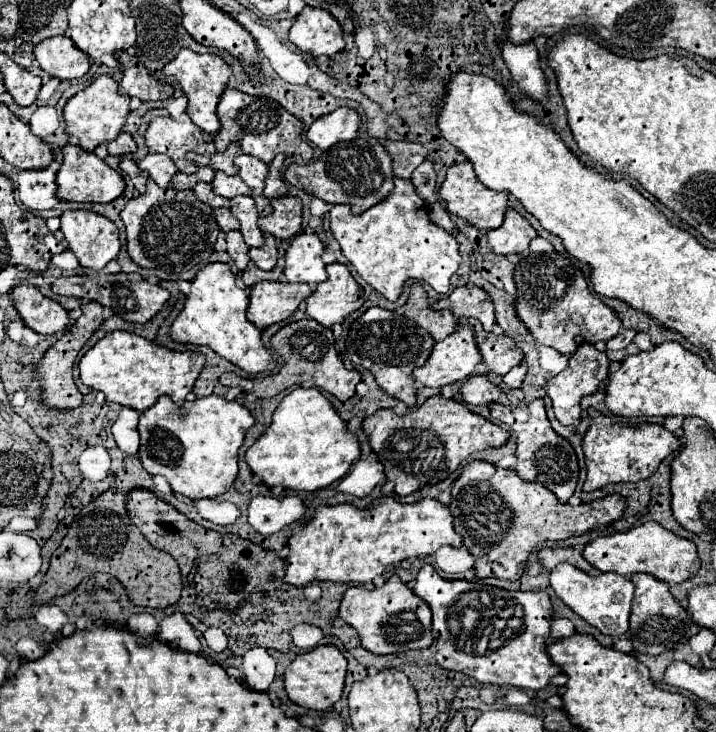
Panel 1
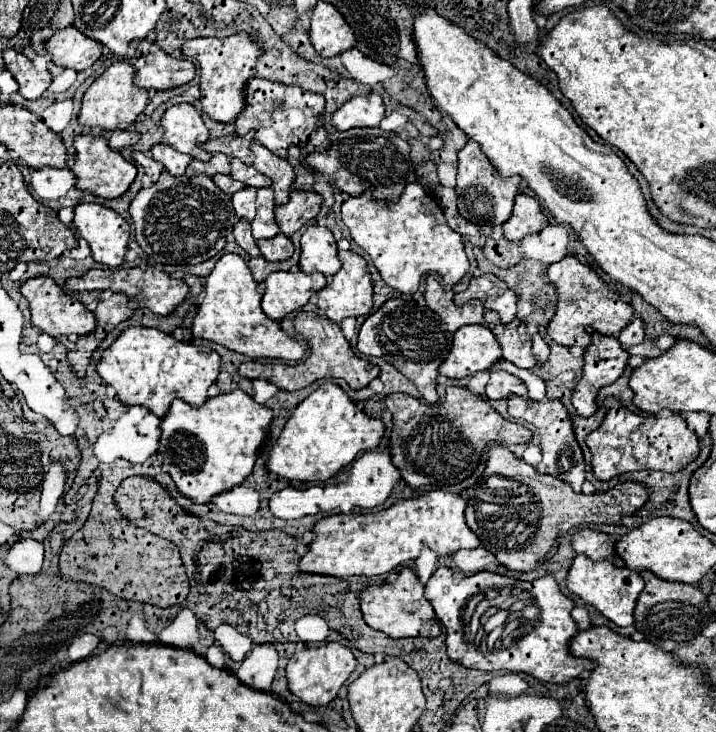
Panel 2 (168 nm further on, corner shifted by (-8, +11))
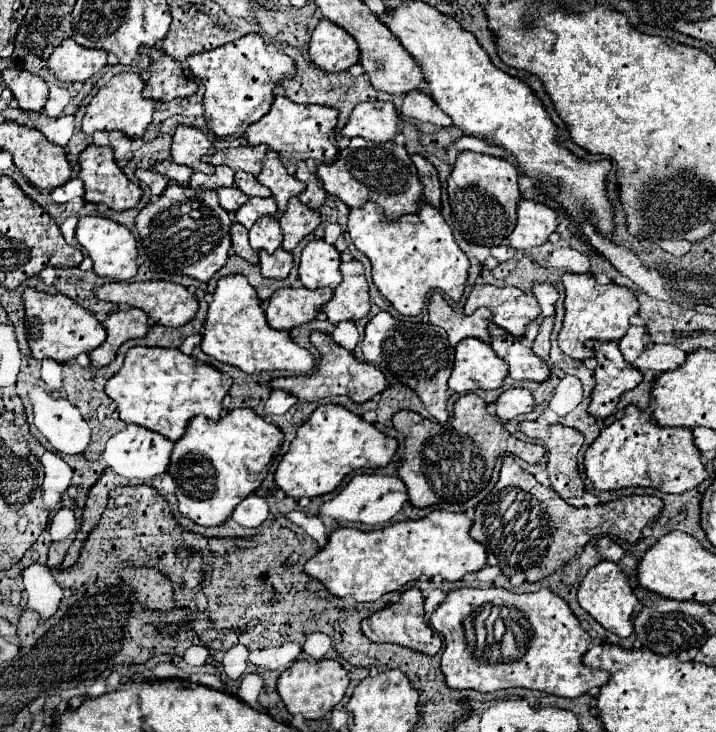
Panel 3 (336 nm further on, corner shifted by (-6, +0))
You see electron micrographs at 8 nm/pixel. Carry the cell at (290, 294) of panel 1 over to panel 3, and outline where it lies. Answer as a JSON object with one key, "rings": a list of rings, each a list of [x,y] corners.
{"rings":[[[329,287],[321,289],[279,289],[273,293],[267,305],[267,323],[273,329],[291,331],[303,323],[309,323],[317,317],[321,307],[331,299],[333,291]]]}

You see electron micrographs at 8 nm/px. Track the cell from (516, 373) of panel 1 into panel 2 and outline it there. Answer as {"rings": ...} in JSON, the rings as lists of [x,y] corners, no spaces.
{"rings":[[[533,334],[533,356],[537,360],[537,366],[547,362],[547,358],[549,358],[549,346],[543,342],[543,338],[539,334]]]}

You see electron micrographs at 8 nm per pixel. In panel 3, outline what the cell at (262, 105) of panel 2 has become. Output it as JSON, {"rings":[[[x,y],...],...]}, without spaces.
{"rings":[[[275,97],[271,111],[261,117],[257,123],[253,123],[247,129],[247,141],[249,145],[267,145],[269,149],[277,151],[281,155],[281,161],[293,175],[299,161],[315,159],[321,163],[333,163],[337,157],[337,117],[339,111],[331,107],[321,105],[297,105],[285,97]]]}

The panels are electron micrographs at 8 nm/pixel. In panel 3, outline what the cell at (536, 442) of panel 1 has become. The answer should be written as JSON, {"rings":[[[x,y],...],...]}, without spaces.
{"rings":[[[537,421],[529,423],[519,423],[519,431],[525,433],[527,437],[531,439],[537,439],[543,443],[543,447],[547,449],[547,457],[549,457],[549,463],[547,463],[547,473],[549,473],[549,481],[551,481],[551,487],[559,493],[561,499],[565,499],[567,503],[575,505],[575,507],[583,507],[583,493],[585,493],[585,485],[583,485],[583,479],[577,471],[577,453],[583,445],[583,435],[575,429],[569,429],[569,427],[563,427],[563,425],[541,425]]]}

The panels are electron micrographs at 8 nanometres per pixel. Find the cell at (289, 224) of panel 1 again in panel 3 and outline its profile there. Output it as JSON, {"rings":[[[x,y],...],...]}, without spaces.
{"rings":[[[297,197],[289,201],[289,209],[279,217],[279,225],[283,231],[283,249],[293,251],[297,243],[307,237],[321,223],[321,215],[315,209],[303,205]]]}

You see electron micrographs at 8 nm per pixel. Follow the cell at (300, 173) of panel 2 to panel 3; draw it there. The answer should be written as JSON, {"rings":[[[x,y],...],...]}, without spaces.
{"rings":[[[311,177],[311,181],[307,183],[307,189],[299,195],[299,201],[311,209],[319,209],[327,199],[327,193],[323,189],[323,183],[317,177]]]}

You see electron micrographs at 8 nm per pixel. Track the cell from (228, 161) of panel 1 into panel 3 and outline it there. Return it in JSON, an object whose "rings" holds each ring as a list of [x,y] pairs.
{"rings":[[[265,145],[257,147],[235,147],[235,149],[221,149],[213,157],[207,159],[211,165],[227,165],[231,169],[243,169],[251,175],[259,175],[263,169],[263,157],[267,153]]]}

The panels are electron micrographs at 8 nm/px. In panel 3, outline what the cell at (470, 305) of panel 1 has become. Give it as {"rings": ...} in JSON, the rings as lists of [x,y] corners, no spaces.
{"rings":[[[487,283],[473,287],[465,303],[465,315],[471,315],[479,307],[489,307],[493,311],[493,321],[517,339],[525,335],[527,325],[541,313],[537,299],[529,291]]]}

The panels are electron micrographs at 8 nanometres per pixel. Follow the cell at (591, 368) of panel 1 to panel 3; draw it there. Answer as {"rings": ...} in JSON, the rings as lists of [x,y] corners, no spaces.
{"rings":[[[588,340],[585,345],[595,349],[597,367],[595,367],[595,389],[591,395],[589,413],[597,419],[605,419],[615,413],[619,397],[625,391],[635,389],[643,375],[633,365],[629,365],[615,341]]]}

